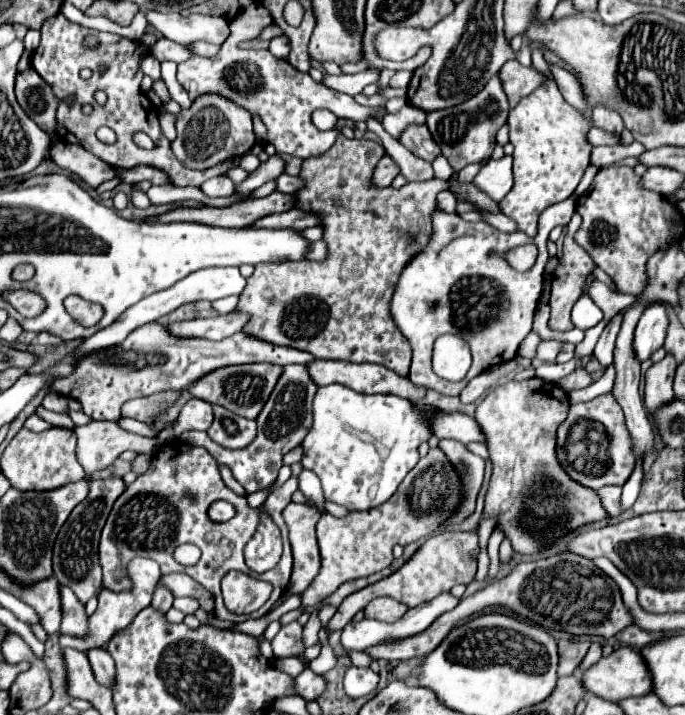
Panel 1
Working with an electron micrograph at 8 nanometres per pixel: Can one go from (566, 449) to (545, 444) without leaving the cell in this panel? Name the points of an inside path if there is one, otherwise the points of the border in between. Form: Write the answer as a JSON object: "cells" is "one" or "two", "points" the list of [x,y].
{"cells":"two","points":[[570,405],[567,418],[557,428],[556,457],[562,469],[575,482],[578,482],[586,489],[596,491]]}

